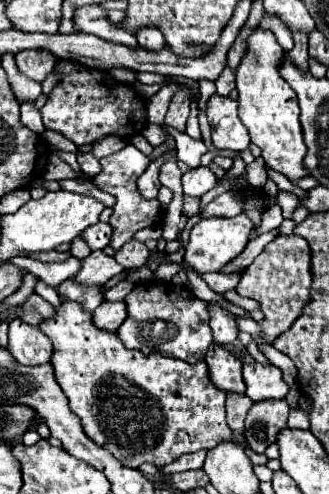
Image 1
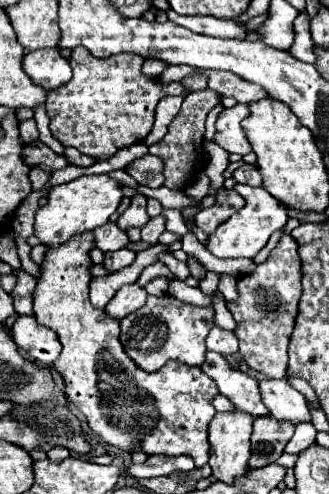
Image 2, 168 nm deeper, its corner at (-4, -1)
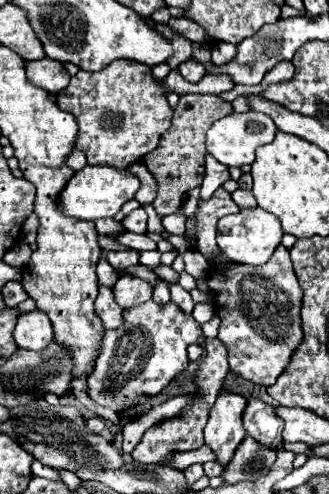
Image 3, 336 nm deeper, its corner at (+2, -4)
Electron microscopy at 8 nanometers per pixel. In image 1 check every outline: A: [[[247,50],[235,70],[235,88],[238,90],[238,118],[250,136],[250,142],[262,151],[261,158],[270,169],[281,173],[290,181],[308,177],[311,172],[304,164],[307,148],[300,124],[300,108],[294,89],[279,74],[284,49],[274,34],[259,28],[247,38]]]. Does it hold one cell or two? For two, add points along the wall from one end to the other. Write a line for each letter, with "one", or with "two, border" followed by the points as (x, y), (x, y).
A: one

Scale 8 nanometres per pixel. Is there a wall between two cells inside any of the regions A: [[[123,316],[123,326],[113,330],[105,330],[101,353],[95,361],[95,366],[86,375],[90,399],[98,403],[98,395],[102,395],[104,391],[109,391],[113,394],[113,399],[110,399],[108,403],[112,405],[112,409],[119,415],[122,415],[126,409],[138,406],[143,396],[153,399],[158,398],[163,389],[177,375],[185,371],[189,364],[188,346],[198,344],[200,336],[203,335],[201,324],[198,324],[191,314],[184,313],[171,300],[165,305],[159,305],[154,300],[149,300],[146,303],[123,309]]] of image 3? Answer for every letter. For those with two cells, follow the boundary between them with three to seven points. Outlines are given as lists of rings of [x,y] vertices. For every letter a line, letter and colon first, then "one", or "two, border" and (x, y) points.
A: one

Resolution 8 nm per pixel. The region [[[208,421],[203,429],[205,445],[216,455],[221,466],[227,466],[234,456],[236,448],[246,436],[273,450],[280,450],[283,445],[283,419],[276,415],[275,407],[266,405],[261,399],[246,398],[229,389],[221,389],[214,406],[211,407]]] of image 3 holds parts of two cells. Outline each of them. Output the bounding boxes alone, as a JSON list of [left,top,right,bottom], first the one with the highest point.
[[203,388,247,466],[243,398,285,450]]

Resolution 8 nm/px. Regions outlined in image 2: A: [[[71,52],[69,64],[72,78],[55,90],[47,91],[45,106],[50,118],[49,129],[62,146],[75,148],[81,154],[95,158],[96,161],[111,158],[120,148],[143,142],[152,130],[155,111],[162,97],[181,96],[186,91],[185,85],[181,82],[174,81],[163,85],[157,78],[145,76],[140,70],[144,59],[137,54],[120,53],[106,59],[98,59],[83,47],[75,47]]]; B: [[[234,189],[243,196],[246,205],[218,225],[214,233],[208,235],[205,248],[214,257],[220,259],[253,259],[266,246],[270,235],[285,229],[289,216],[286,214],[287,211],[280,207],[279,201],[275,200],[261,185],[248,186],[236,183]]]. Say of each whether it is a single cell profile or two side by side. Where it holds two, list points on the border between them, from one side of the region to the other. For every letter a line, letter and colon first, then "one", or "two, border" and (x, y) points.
A: one
B: one

